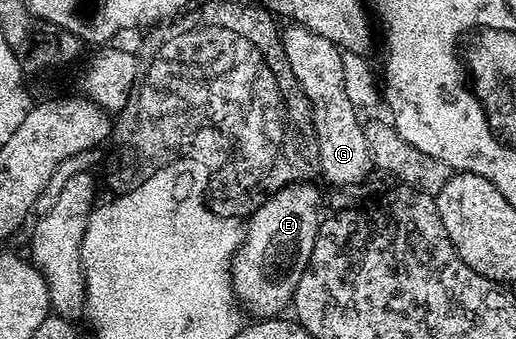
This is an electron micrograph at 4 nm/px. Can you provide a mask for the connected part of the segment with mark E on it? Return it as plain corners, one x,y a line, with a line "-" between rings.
310,181
294,182
289,186
280,188
275,193
266,197
260,203
255,213
251,215
250,233
247,239
235,250
231,257
231,293
234,294
236,303
244,311
247,310
256,319
274,318
284,313
283,309
292,305
295,296
295,285
309,256
313,250
313,240
319,231
321,221
320,203
315,198
316,187

